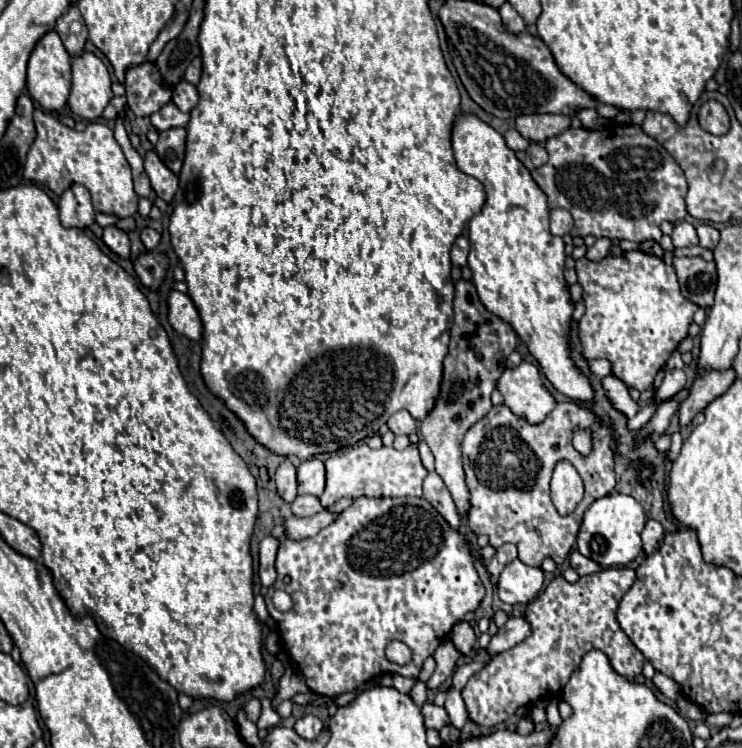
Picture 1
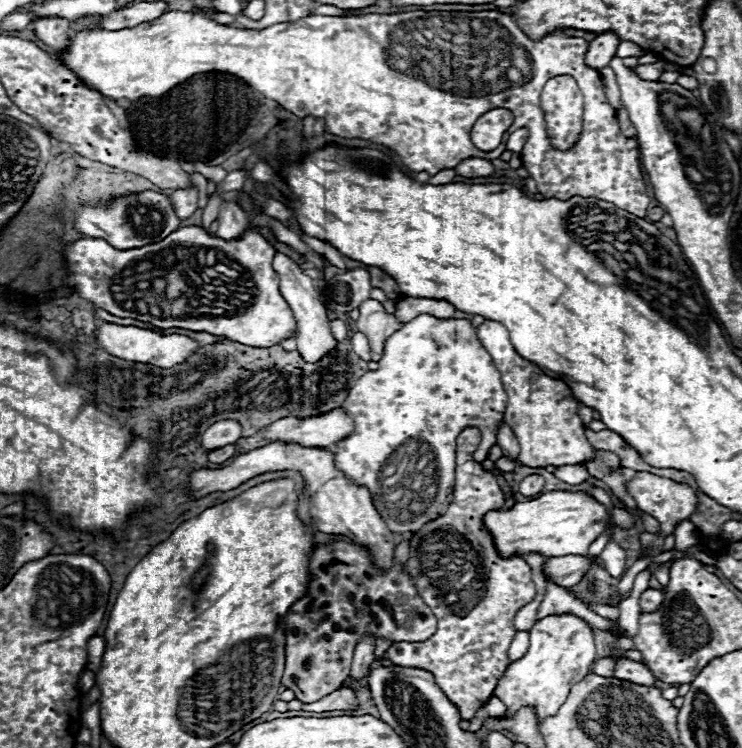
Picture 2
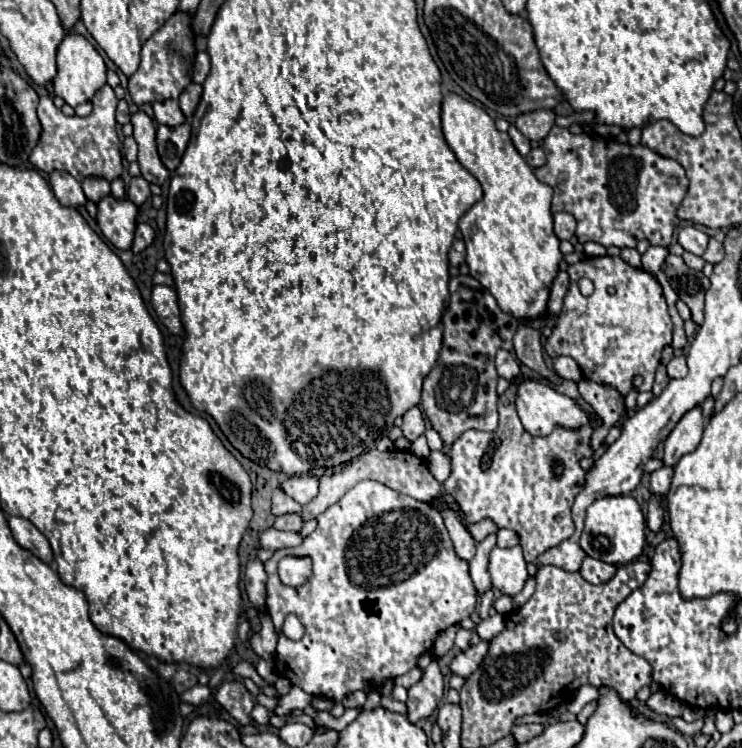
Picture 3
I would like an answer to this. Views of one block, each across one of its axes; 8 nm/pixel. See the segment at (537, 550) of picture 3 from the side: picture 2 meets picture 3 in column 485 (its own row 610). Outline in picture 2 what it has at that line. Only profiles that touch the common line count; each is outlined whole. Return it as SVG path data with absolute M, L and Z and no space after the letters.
M464 428L456 440L456 488L454 500L448 506L448 512L428 524L424 524L418 532L414 532L410 540L410 558L408 570L414 578L414 586L424 602L436 616L436 632L432 638L424 642L396 642L386 650L386 658L394 664L402 664L406 668L422 668L434 676L438 688L442 688L444 696L458 708L462 720L472 720L476 712L488 702L492 696L498 678L504 674L510 664L508 646L516 636L514 616L520 608L524 608L536 596L536 588L532 582L530 566L520 558L500 558L488 530L482 526L482 516L488 510L498 510L504 504L502 488L492 472L482 470L480 462L472 458L476 450L476 442L480 442L478 428Z

